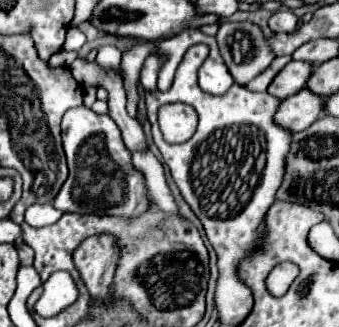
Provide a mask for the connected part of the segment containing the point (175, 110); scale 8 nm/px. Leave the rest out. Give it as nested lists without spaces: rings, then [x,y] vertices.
[[[187,104],[161,106],[161,132],[165,140],[187,142],[197,128],[197,112]]]

